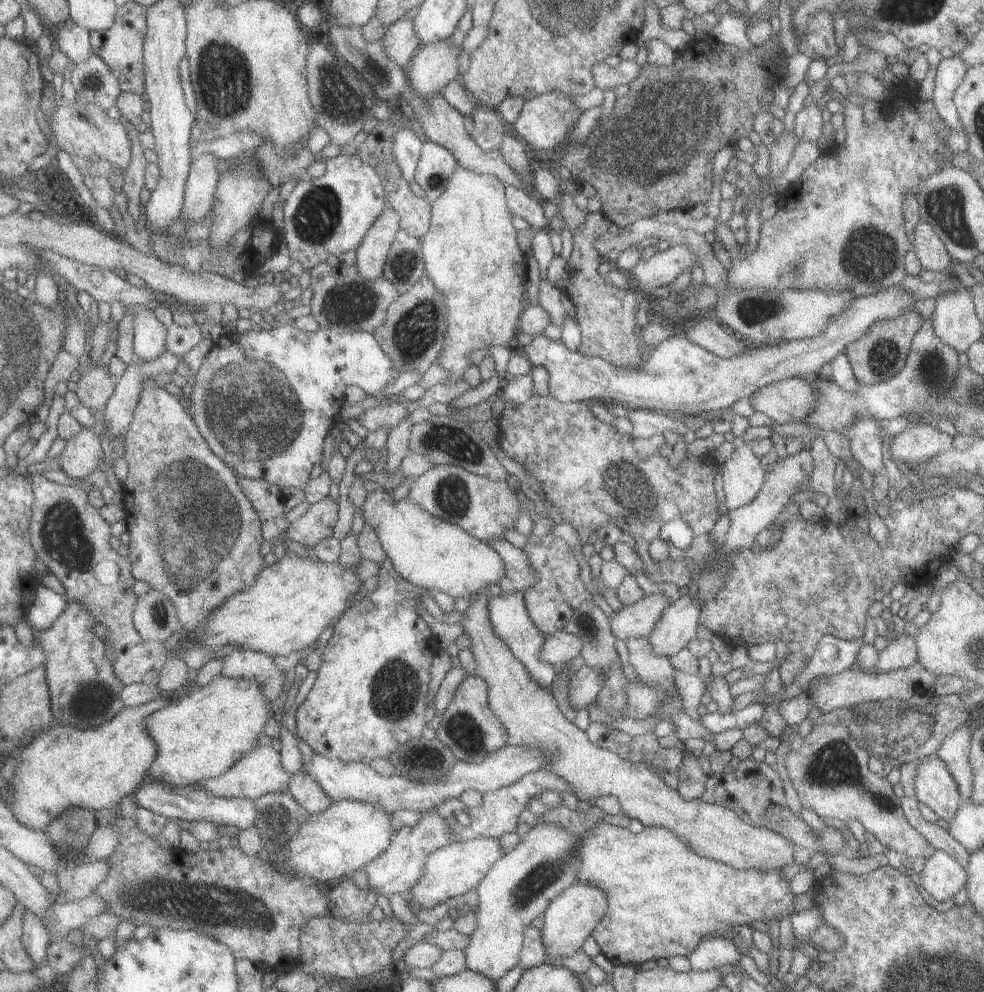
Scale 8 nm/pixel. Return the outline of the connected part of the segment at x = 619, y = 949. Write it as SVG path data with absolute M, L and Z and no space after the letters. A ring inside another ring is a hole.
M595 822L590 828L586 828L583 831L583 837L581 843L577 846L577 858L579 859L579 867L576 871L575 880L578 883L590 883L595 885L600 890L605 892L607 896L607 913L602 917L602 920L595 926L595 929L591 932L594 940L598 943L601 953L606 956L613 964L618 965L635 965L639 966L646 960L658 960L659 958L670 958L673 956L688 956L700 943L700 938L706 935L716 937L724 937L734 941L735 926L746 925L750 928L751 922L754 920L762 920L766 924L772 919L776 919L777 922L784 917L789 916L794 912L793 902L795 894L789 887L789 880L784 879L784 872L780 869L768 869L767 871L761 871L758 869L746 869L736 870L727 864L707 859L698 856L690 847L686 841L683 841L681 837L676 836L675 832L668 830L664 827L644 827L644 830L640 833L632 833L628 827L619 827L616 825L610 825L606 822Z

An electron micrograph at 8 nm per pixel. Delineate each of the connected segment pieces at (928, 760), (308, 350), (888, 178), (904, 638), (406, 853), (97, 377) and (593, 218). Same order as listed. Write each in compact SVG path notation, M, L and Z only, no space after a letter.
M931 754L920 760L913 782L915 795L920 804L950 822L962 803L958 785L938 755Z
M273 325L271 330L246 331L243 335L238 331L222 333L218 341L214 343L214 347L204 358L201 368L196 373L197 381L192 386L193 394L189 399L191 411L195 415L196 422L200 425L201 431L208 439L211 447L233 469L240 475L251 479L264 479L273 485L283 487L298 487L305 489L307 484L311 482L312 470L322 464L324 460L324 444L326 438L330 436L337 423L340 421L340 410L342 406L348 402L348 388L352 388L352 384L361 387L367 394L374 394L384 391L388 384L394 382L400 374L398 366L396 366L393 358L383 349L375 333L366 331L335 331L328 327L322 327L318 332L306 332L300 330L296 325Z
M832 92L833 98L838 99L845 106L845 122L844 127L846 130L846 140L845 143L837 146L836 153L832 152L831 155L822 157L816 162L812 162L810 166L806 167L806 170L802 172L799 176L797 182L792 185L788 190L783 192L783 194L778 194L778 208L777 212L769 220L763 220L760 228L760 240L756 249L746 256L742 250L742 246L736 242L734 237L734 231L729 229L727 223L718 223L714 228L713 233L715 234L715 240L720 241L723 244L723 248L727 249L730 253L732 268L730 270L726 269L727 276L727 291L739 291L746 289L761 288L762 290L775 290L783 291L786 289L818 289L821 291L850 291L855 297L862 295L873 295L882 289L887 289L893 285L899 284L899 282L907 275L904 269L904 257L905 254L913 248L913 244L906 237L904 232L905 222L903 219L903 202L905 196L908 193L918 192L920 184L923 180L926 180L934 172L938 172L944 165L943 161L940 159L942 156L948 157L948 166L950 165L949 158L956 153L963 153L966 151L968 144L968 137L966 133L961 128L960 131L950 130L945 122L940 118L940 115L936 112L934 108L933 101L922 101L920 98L916 99L916 107L913 108L911 112L911 104L904 100L900 103L900 107L896 110L892 110L890 114L886 112L884 118L880 117L877 122L872 124L867 124L863 120L862 108L852 104L848 98L843 97L841 93Z
M902 634L888 643L888 646L879 652L875 670L891 671L900 667L909 667L918 662L918 653L914 637Z
M433 810L426 812L419 825L406 827L397 832L387 850L365 866L370 890L385 897L391 894L407 894L422 880L430 856L450 843L451 824L448 824L440 813L434 813Z
M99 367L82 373L76 391L80 404L86 406L92 412L104 413L115 381L110 379L106 367Z
M600 210L593 213L588 212L587 217L580 226L573 230L573 249L568 258L565 273L562 277L564 292L576 305L576 316L574 320L581 330L581 344L579 351L587 357L600 357L617 367L638 367L645 361L653 351L654 345L646 345L641 339L641 329L636 323L636 313L640 295L636 290L623 289L604 281L604 276L599 273L599 266L603 258L596 250L595 242L598 237L608 233L611 220Z

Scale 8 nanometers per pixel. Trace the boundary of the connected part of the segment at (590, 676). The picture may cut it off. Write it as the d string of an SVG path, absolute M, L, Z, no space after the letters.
M582 665L569 680L568 704L573 709L586 709L594 704L602 688L603 678L598 668Z

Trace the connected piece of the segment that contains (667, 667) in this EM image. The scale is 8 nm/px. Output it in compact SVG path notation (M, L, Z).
M629 638L624 642L628 649L628 662L638 678L668 693L675 682L675 669L669 657L655 656L647 638Z

